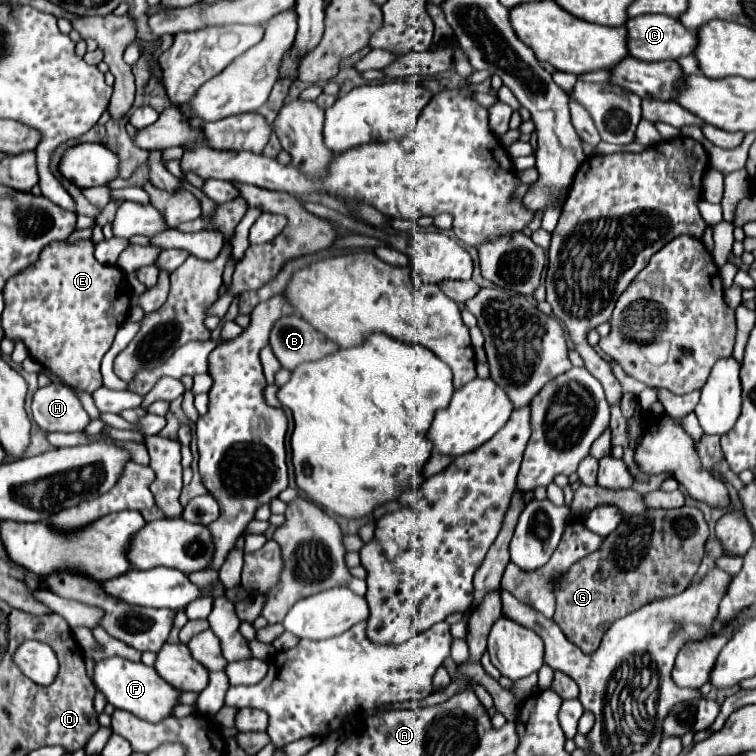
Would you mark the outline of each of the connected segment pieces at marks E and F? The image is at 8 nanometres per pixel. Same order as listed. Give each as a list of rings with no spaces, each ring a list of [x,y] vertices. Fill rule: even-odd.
[[[81,239],[75,243],[53,241],[41,251],[39,259],[33,265],[15,273],[5,283],[3,295],[5,295],[3,331],[7,339],[23,341],[27,345],[31,359],[49,369],[67,387],[93,393],[103,385],[99,365],[103,355],[111,349],[115,333],[127,319],[131,293],[125,273],[119,267],[101,265],[93,257],[93,241],[89,239]]]
[[[105,657],[95,661],[91,683],[105,695],[105,699],[115,709],[125,709],[151,723],[169,717],[173,707],[177,705],[177,695],[179,695],[179,691],[175,687],[169,687],[169,683],[165,683],[153,667],[147,667],[143,663],[133,663],[121,657]]]

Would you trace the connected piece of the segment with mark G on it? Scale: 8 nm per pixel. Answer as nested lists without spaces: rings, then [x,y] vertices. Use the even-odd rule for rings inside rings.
[[[581,485],[573,495],[571,511],[587,513],[603,503],[623,509],[627,519],[609,533],[601,551],[587,555],[569,569],[569,575],[557,587],[557,611],[553,615],[565,637],[583,653],[593,653],[599,647],[601,635],[613,621],[641,609],[645,603],[685,591],[701,565],[703,545],[709,537],[709,527],[697,507],[647,509],[633,489],[611,491]]]

